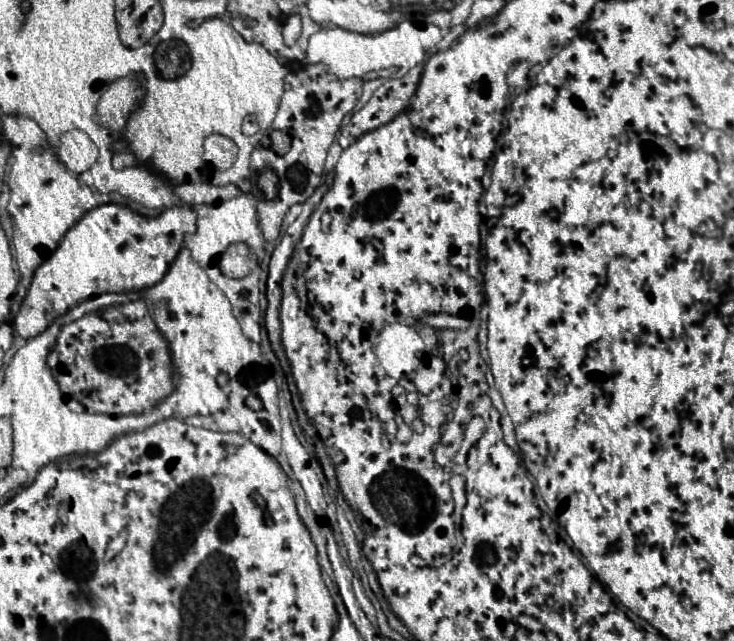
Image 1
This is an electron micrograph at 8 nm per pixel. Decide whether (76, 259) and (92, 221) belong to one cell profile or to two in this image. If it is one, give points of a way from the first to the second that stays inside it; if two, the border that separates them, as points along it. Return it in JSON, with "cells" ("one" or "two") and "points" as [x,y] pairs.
{"cells":"one","points":[[94,260]]}

